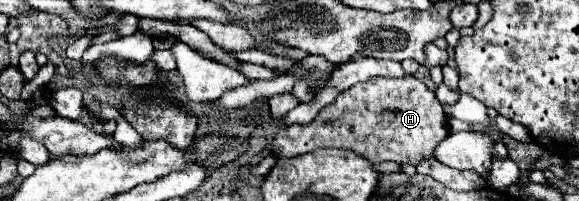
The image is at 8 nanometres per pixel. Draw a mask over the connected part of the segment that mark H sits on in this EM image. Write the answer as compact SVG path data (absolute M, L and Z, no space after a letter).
M413 76L405 78L371 78L343 92L333 104L323 108L311 124L293 124L275 138L273 154L291 158L317 148L353 150L365 160L419 164L433 158L435 146L447 136L445 112L433 92Z

